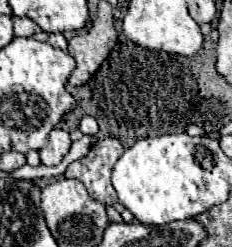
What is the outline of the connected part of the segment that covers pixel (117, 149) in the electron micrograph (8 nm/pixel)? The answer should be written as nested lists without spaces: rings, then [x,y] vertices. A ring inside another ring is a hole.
[[[115,138],[97,140],[89,154],[67,168],[67,178],[77,178],[85,184],[87,192],[101,204],[115,204],[117,194],[111,186],[111,172],[119,156],[123,154],[123,146]]]

